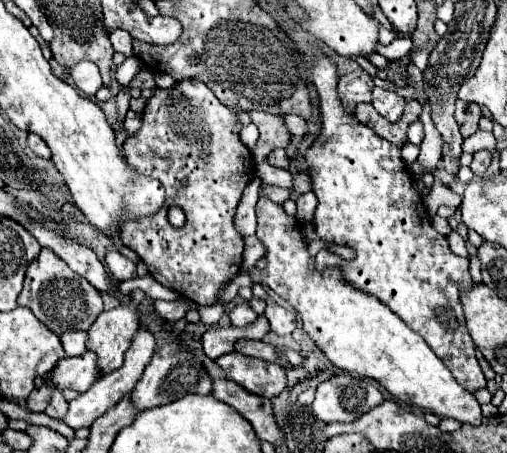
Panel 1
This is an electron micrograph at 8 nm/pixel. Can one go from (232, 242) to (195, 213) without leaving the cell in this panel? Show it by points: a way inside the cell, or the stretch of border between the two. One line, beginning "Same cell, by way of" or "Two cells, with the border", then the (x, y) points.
Same cell, by way of (223, 245), (218, 236), (202, 230)

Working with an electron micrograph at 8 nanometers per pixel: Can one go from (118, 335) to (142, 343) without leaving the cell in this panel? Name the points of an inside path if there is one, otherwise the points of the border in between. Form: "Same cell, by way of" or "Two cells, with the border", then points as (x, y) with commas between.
Two cells, with the border (101, 376), (104, 377), (104, 375), (109, 375), (120, 369), (123, 365), (124, 355), (130, 348), (136, 331), (140, 328)

